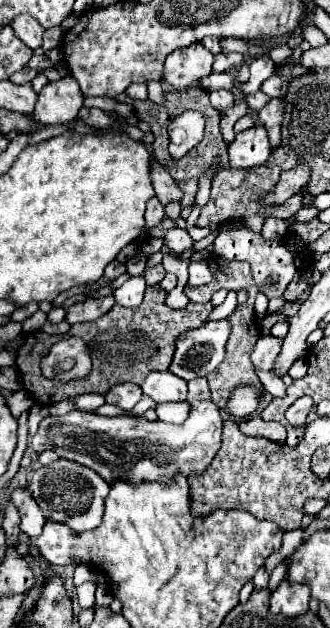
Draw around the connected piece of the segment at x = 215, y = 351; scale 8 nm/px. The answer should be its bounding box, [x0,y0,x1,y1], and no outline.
[169,320,229,382]

